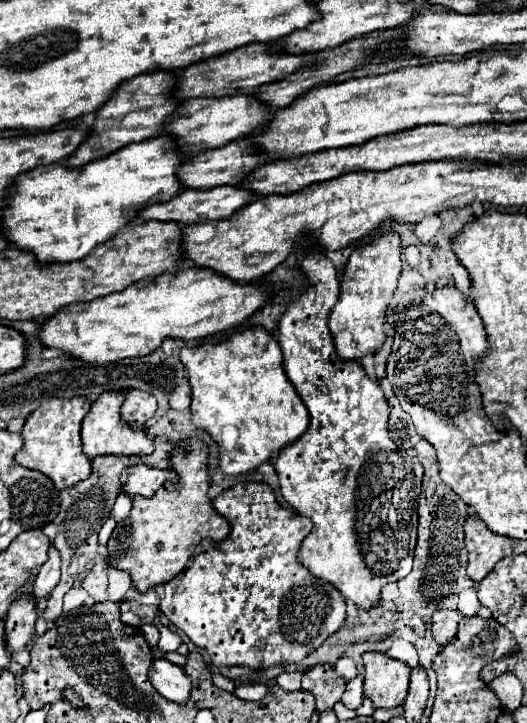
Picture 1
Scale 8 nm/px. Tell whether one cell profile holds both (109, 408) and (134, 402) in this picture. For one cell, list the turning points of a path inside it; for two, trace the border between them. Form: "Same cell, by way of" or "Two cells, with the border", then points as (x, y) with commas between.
Two cells, with the border (127, 390), (125, 401), (121, 406), (121, 416), (127, 422), (139, 424), (139, 426), (144, 427)

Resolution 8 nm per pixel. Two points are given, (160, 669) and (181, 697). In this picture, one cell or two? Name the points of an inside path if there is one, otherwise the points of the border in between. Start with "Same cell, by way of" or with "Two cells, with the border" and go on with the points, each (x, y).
Same cell, by way of (184, 687)

